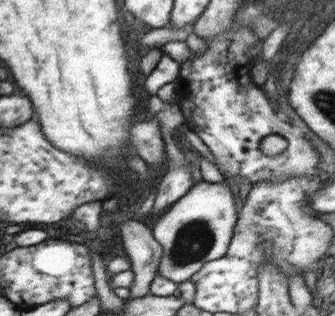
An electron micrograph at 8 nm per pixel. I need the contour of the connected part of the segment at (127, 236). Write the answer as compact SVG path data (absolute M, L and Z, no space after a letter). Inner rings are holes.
M127 220L120 225L123 247L131 260L135 278L129 288L132 300L151 293L152 280L157 276L163 247L153 236L153 229L145 222Z

